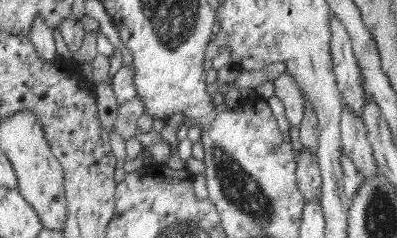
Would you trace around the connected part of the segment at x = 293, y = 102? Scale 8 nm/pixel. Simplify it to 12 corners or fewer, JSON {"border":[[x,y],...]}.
{"border":[[287,71],[274,80],[273,95],[286,110],[290,126],[306,111],[304,94]]}

